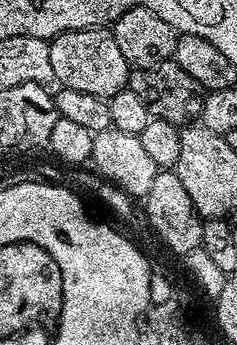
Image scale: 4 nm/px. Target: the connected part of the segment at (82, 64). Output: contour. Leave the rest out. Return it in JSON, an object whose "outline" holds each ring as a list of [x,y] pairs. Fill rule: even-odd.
{"outline":[[[94,26],[88,30],[66,30],[50,39],[50,44],[49,61],[53,63],[55,82],[60,87],[106,99],[128,89],[129,67],[110,29]]]}

